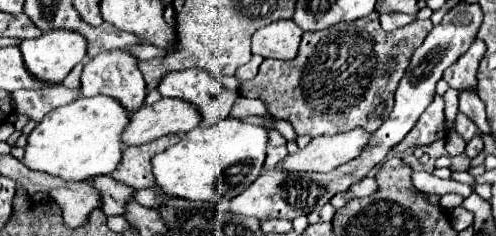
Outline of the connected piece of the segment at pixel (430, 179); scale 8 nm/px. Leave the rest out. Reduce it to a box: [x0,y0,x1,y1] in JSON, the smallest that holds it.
[412,171,473,197]

